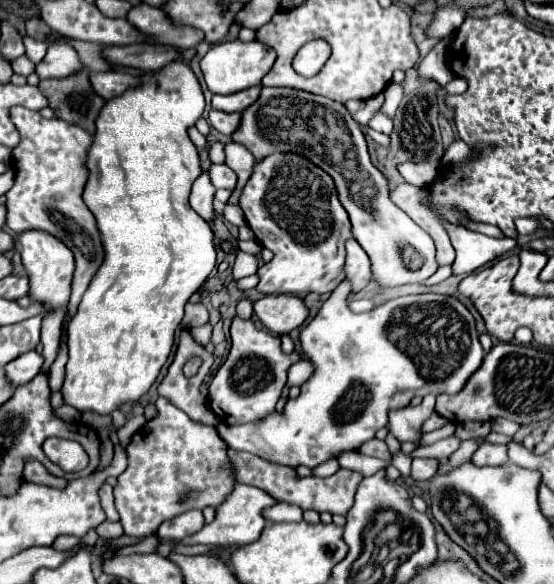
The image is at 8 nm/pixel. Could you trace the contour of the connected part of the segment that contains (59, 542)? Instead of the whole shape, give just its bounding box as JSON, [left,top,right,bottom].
[52,535,80,551]

